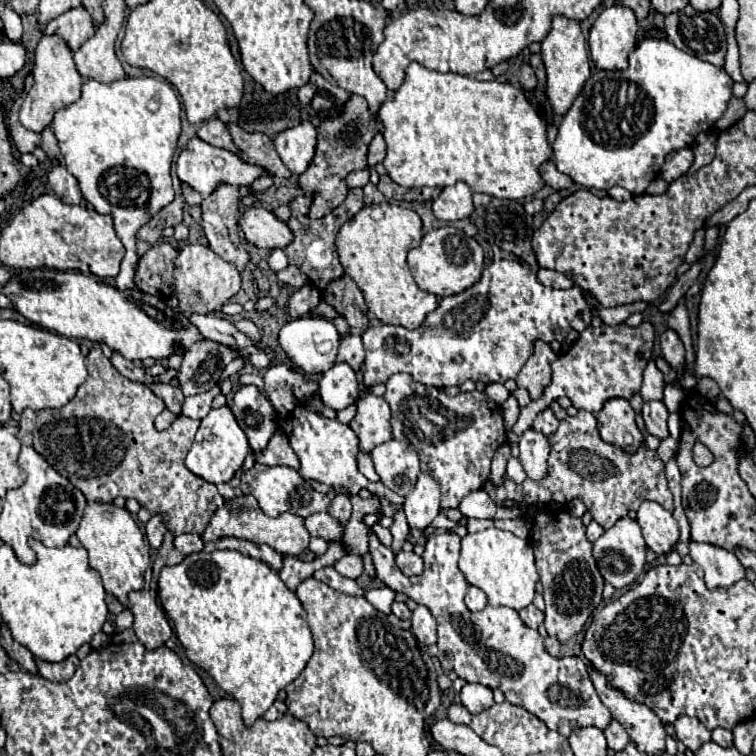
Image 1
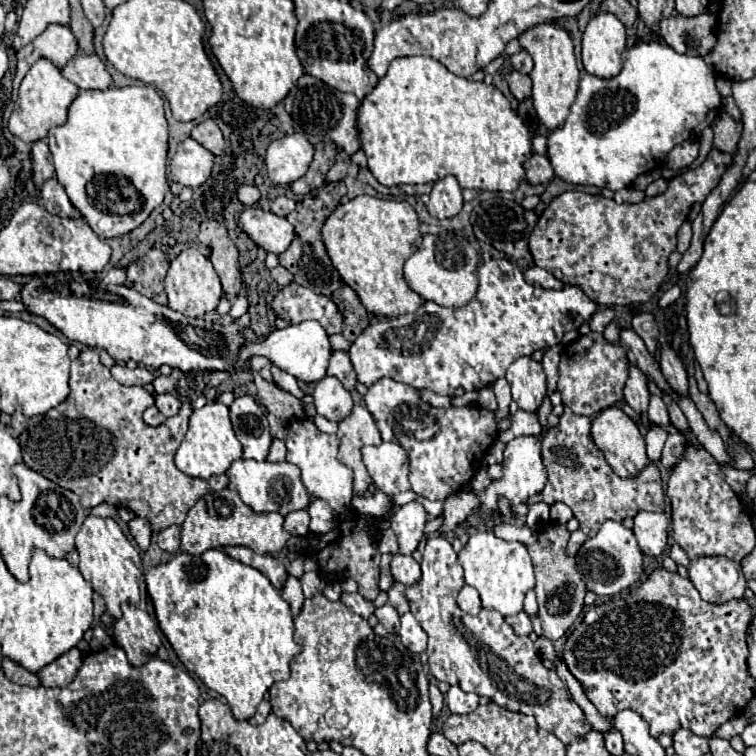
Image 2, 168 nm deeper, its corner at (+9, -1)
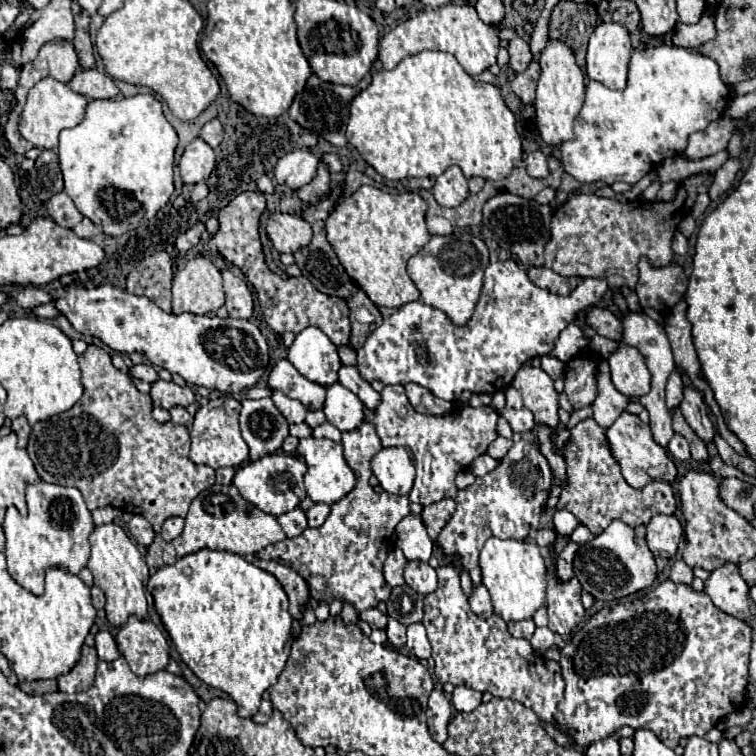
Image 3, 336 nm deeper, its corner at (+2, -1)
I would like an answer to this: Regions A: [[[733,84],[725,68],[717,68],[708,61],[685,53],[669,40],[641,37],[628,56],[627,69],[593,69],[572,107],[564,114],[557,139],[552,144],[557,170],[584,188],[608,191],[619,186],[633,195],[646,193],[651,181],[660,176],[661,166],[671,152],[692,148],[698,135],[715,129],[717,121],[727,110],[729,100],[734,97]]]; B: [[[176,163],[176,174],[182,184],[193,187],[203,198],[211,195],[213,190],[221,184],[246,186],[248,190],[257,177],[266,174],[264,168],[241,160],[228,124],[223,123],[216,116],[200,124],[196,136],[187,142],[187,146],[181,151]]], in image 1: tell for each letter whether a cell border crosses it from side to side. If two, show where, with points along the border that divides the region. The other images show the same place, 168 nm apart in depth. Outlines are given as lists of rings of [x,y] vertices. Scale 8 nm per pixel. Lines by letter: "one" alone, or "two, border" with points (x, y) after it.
A: one
B: two, border (196, 136), (198, 135), (214, 146), (226, 148), (236, 153)

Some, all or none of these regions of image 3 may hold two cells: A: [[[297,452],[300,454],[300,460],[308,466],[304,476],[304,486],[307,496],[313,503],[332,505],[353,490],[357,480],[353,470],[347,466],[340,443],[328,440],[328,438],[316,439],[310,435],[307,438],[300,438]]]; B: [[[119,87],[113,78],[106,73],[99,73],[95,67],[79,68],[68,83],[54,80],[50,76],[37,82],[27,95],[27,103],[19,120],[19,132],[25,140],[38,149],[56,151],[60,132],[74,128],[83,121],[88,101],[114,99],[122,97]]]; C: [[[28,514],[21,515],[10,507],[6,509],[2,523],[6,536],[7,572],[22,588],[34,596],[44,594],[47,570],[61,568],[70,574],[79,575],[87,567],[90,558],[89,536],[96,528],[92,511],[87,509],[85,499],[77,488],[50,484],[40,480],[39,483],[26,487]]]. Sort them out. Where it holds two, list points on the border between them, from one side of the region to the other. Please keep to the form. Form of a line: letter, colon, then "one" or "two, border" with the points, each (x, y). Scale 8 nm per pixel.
A: one
B: two, border (68, 83), (74, 91), (80, 93), (87, 101)
C: one

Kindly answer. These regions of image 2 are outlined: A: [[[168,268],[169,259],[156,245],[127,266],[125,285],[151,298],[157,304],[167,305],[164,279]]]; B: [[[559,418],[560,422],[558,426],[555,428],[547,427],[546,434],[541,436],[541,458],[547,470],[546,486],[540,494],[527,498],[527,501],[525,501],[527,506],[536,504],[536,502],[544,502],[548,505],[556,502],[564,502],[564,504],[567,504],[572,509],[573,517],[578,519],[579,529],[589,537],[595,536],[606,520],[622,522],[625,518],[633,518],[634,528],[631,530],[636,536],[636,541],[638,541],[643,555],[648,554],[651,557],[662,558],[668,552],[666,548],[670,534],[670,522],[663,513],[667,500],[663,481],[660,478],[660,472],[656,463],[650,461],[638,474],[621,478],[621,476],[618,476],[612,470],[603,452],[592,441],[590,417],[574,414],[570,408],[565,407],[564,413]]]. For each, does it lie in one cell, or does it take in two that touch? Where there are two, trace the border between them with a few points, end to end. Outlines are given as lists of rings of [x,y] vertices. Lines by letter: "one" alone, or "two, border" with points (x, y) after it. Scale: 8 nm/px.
A: one
B: two, border (662, 513), (640, 509), (633, 517)

